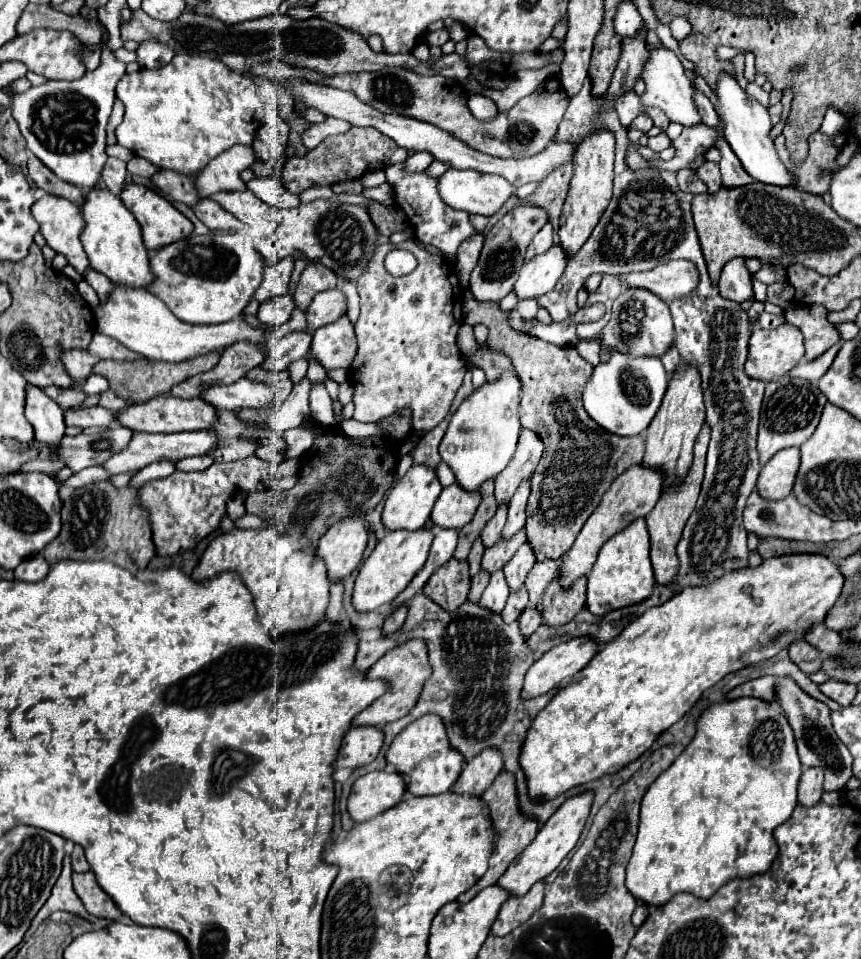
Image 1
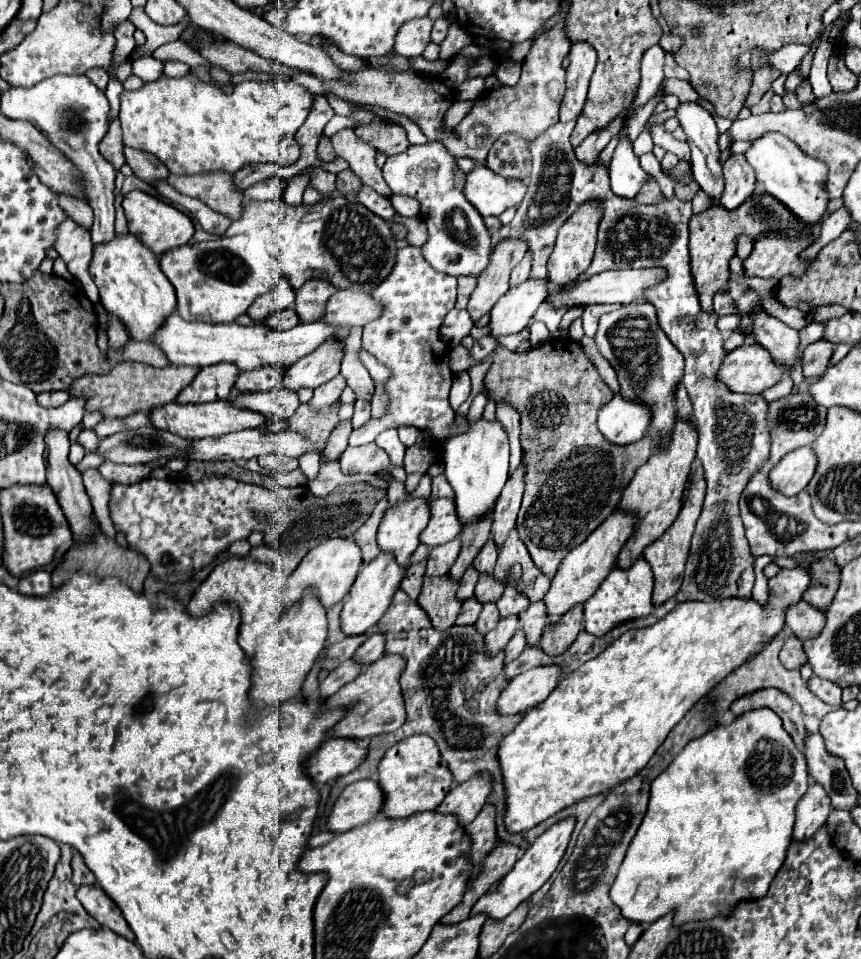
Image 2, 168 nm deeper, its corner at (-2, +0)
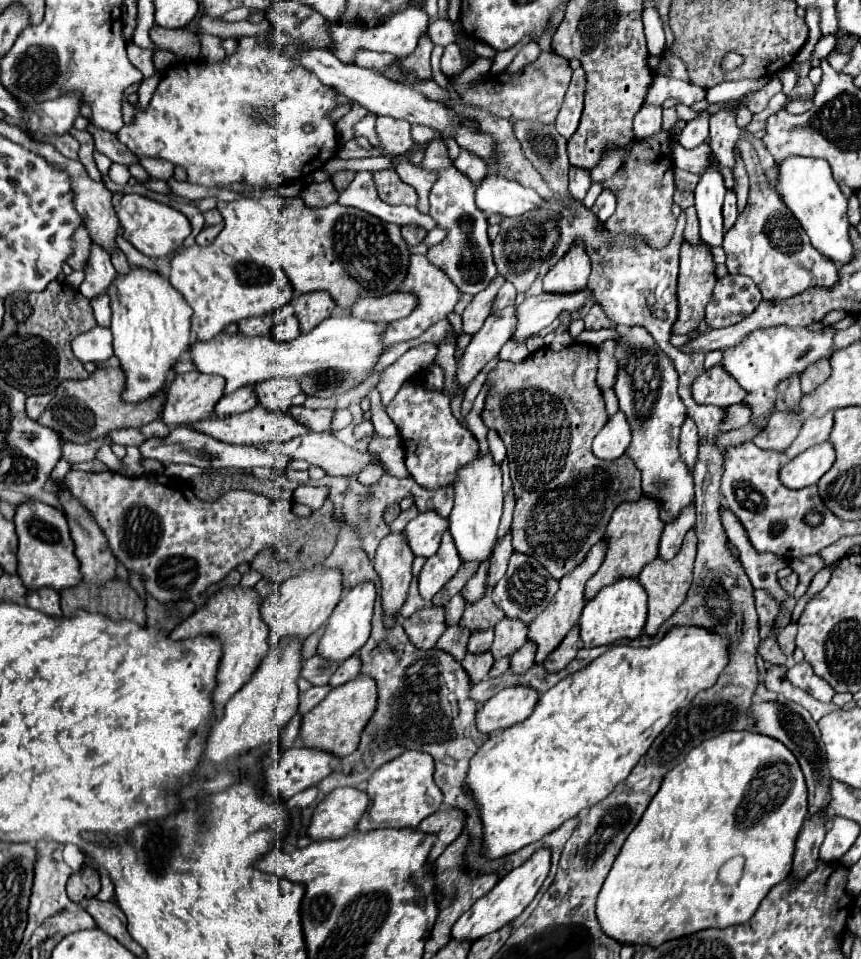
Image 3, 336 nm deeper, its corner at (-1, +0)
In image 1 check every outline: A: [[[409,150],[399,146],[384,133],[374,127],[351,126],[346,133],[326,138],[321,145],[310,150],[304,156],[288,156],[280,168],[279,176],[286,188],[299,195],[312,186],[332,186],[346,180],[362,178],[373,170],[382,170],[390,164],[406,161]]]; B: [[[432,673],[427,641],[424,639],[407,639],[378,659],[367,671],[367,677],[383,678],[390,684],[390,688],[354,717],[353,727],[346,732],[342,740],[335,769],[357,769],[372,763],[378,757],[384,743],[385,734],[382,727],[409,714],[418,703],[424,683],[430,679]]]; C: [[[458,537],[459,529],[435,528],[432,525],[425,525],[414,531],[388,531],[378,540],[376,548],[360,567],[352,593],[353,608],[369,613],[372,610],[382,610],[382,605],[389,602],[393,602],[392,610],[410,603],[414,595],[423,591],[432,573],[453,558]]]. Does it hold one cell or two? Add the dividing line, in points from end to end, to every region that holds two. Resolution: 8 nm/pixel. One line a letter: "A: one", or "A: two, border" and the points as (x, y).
A: one
B: two, border (353, 726), (375, 725), (381, 728)
C: two, border (436, 528), (425, 562), (393, 601)

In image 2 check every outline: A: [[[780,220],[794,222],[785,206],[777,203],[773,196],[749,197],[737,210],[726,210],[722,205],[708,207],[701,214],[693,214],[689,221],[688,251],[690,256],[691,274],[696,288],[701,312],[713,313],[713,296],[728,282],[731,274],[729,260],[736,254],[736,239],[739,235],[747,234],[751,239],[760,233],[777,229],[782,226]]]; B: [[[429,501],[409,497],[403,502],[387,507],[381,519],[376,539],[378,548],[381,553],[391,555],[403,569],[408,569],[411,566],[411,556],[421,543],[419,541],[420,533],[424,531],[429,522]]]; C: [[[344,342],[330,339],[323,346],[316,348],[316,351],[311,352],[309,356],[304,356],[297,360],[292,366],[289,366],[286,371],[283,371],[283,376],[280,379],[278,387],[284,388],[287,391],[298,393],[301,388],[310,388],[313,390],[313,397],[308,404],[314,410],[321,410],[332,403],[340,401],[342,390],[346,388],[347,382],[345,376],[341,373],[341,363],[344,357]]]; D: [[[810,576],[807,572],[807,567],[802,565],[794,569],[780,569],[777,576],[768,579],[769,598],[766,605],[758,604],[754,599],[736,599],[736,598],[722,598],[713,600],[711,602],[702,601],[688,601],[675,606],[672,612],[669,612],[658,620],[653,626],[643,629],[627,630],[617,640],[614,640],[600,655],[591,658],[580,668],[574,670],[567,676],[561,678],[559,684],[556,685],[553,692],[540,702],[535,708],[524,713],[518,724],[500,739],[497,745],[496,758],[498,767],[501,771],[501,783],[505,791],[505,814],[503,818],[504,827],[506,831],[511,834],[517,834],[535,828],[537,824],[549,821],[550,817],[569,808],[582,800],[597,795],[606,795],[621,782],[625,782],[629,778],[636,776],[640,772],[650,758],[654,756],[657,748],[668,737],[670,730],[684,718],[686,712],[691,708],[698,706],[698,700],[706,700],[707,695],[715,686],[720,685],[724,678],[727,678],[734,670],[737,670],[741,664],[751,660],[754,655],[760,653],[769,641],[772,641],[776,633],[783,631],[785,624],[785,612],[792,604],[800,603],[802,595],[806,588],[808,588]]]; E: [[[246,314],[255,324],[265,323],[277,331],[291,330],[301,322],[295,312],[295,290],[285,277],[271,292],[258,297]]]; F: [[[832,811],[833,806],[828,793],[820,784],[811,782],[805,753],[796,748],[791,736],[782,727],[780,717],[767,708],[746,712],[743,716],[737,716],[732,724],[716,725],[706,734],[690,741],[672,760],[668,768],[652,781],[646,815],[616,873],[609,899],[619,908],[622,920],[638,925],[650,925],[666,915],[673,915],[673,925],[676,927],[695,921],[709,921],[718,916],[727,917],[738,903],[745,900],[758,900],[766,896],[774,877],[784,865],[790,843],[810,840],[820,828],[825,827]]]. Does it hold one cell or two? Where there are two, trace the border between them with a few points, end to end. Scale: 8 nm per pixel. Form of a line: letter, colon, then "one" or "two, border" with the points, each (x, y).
A: one
B: one
C: two, border (340, 373), (318, 385), (313, 391)
D: one
E: two, border (294, 309), (288, 307), (276, 311), (265, 322)
F: two, border (810, 781), (804, 795), (795, 807), (795, 820), (792, 828), (793, 840)

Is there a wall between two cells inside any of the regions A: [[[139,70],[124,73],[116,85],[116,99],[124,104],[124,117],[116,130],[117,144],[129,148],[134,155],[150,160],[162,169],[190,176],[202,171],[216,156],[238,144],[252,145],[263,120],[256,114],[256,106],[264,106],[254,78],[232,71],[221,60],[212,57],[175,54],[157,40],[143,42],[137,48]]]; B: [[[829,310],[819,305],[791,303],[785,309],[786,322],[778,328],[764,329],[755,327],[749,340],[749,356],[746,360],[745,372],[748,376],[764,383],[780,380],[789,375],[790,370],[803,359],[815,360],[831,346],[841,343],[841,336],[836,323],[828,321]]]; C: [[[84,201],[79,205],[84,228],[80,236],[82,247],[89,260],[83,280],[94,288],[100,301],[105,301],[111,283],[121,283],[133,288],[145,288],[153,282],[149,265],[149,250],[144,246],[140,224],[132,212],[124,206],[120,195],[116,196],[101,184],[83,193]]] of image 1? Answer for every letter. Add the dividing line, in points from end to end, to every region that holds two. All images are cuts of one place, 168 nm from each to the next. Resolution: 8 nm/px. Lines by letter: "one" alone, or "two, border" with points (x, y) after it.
A: two, border (175, 54), (162, 67), (139, 68)
B: two, border (786, 321), (793, 323), (801, 331), (805, 358)
C: two, border (89, 267), (93, 267), (103, 273), (111, 282)

